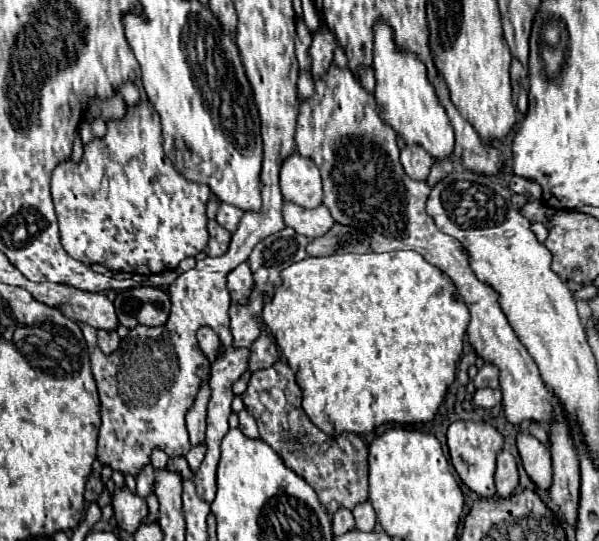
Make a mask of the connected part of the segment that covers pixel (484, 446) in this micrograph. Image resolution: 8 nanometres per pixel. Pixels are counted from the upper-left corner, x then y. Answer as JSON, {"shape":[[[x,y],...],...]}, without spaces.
{"shape":[[[456,421],[447,430],[447,447],[451,455],[451,463],[461,477],[461,481],[481,497],[495,495],[495,459],[503,449],[503,435],[485,421]]]}

